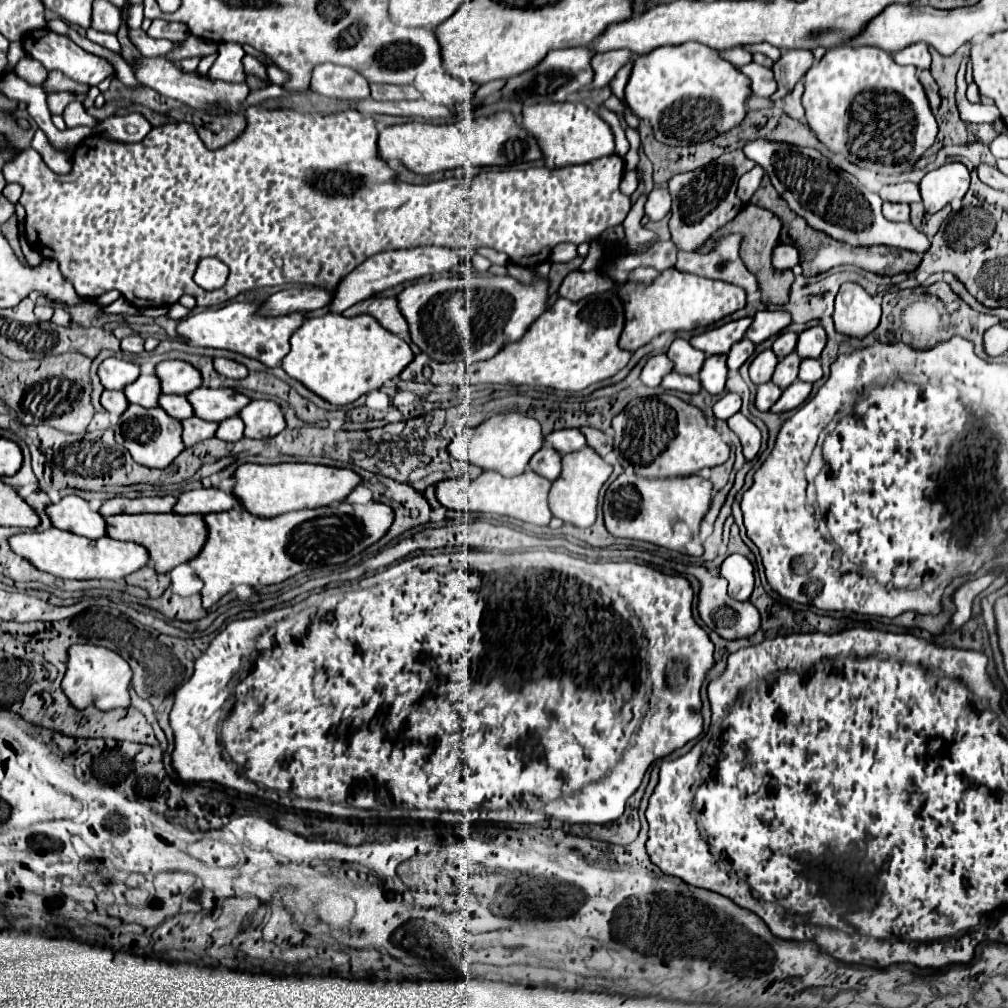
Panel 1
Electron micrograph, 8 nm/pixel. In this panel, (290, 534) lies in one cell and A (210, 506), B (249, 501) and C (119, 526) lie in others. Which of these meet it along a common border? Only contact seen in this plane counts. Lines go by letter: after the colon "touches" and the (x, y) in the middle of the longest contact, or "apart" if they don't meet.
A: touches (222, 510)
B: touches (290, 511)
C: touches (205, 541)

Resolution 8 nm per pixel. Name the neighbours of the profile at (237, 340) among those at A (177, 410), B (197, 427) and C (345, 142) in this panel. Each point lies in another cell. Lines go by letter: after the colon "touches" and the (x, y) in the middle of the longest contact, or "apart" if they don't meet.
A: apart
B: apart
C: touches (219, 306)

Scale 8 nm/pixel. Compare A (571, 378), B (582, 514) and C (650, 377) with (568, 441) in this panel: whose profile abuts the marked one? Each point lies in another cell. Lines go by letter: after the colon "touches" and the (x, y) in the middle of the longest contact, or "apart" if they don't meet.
A: apart
B: touches (575, 451)
C: apart

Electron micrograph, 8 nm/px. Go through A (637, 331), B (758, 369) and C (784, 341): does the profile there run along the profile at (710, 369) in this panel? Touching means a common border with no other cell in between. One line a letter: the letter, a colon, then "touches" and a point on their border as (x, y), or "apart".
A: apart
B: apart
C: apart

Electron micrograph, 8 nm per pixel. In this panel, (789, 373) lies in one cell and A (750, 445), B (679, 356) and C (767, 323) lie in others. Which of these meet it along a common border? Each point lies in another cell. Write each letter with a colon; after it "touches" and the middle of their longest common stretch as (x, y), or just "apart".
A: apart
B: apart
C: apart

